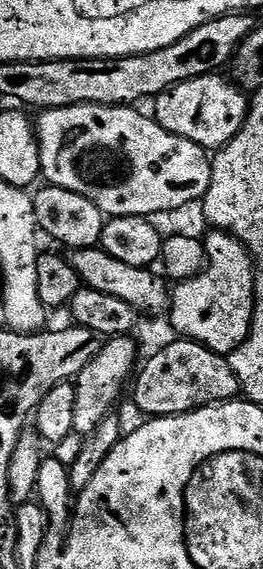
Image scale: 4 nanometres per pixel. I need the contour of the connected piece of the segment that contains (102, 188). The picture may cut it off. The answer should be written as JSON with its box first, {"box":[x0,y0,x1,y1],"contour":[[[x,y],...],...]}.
{"box":[38,103,212,217],"contour":[[[83,103],[77,107],[54,107],[45,110],[41,115],[44,116],[41,117],[40,123],[38,119],[38,138],[40,140],[40,169],[43,178],[53,187],[70,189],[74,193],[94,201],[99,205],[100,210],[104,212],[105,216],[143,215],[156,217],[159,211],[176,211],[179,207],[190,206],[191,203],[199,204],[203,200],[204,194],[210,189],[212,161],[209,152],[205,148],[198,146],[194,141],[186,141],[186,137],[178,137],[174,133],[162,129],[162,125],[158,125],[155,118],[148,116],[147,119],[140,112],[140,109],[137,109],[135,106],[103,107],[100,103]]]}

